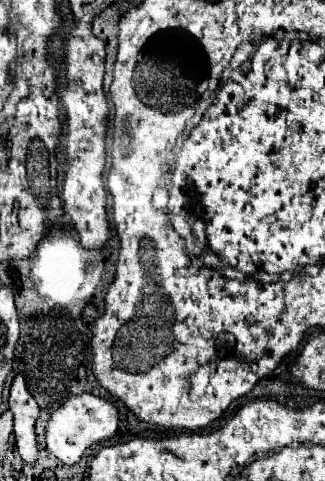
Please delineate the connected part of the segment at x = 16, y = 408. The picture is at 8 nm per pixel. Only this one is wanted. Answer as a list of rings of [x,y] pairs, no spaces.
[[[17,375],[13,385],[11,385],[9,409],[15,417],[17,451],[25,463],[33,465],[37,461],[37,455],[39,455],[37,433],[35,433],[35,421],[39,417],[39,405],[35,401],[35,397],[27,391],[25,379],[21,375]]]

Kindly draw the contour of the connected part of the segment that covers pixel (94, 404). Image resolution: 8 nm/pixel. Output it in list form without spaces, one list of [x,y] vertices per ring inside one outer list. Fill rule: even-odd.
[[[89,393],[75,395],[75,397],[69,397],[61,409],[51,413],[49,423],[47,423],[47,449],[59,461],[67,465],[75,465],[81,461],[87,447],[115,435],[117,427],[119,427],[119,415],[117,415],[117,409],[109,401],[89,395]]]

